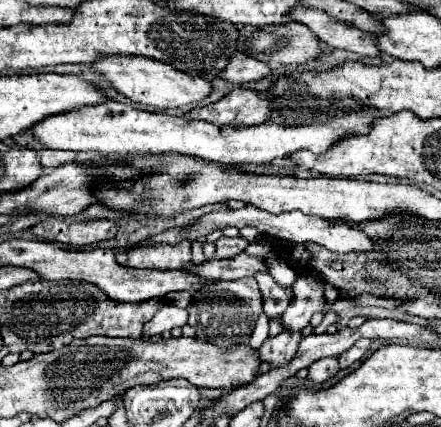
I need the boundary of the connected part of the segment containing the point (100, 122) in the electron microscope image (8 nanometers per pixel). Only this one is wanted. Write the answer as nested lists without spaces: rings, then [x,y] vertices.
[[[105,101],[99,105],[85,105],[63,115],[49,115],[41,123],[35,123],[29,133],[45,149],[69,149],[69,151],[95,151],[117,155],[145,155],[145,153],[181,153],[221,163],[225,167],[237,167],[237,163],[269,163],[273,159],[287,157],[299,149],[313,153],[325,153],[341,137],[367,133],[375,115],[349,111],[329,121],[315,121],[311,125],[287,127],[275,123],[251,125],[251,127],[217,127],[207,121],[191,121],[187,117],[171,117],[165,113],[139,111],[135,107]]]

